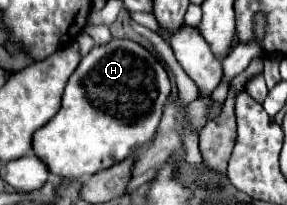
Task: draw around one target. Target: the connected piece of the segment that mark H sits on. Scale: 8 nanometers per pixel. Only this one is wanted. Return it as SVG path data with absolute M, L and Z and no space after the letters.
M110 40L110 44L94 46L88 56L84 56L78 68L72 72L64 96L62 108L58 114L40 130L34 132L32 138L32 152L38 156L50 170L60 178L82 178L112 164L132 156L144 144L154 140L156 128L162 118L162 106L170 94L170 78L164 66L140 44L132 40Z

